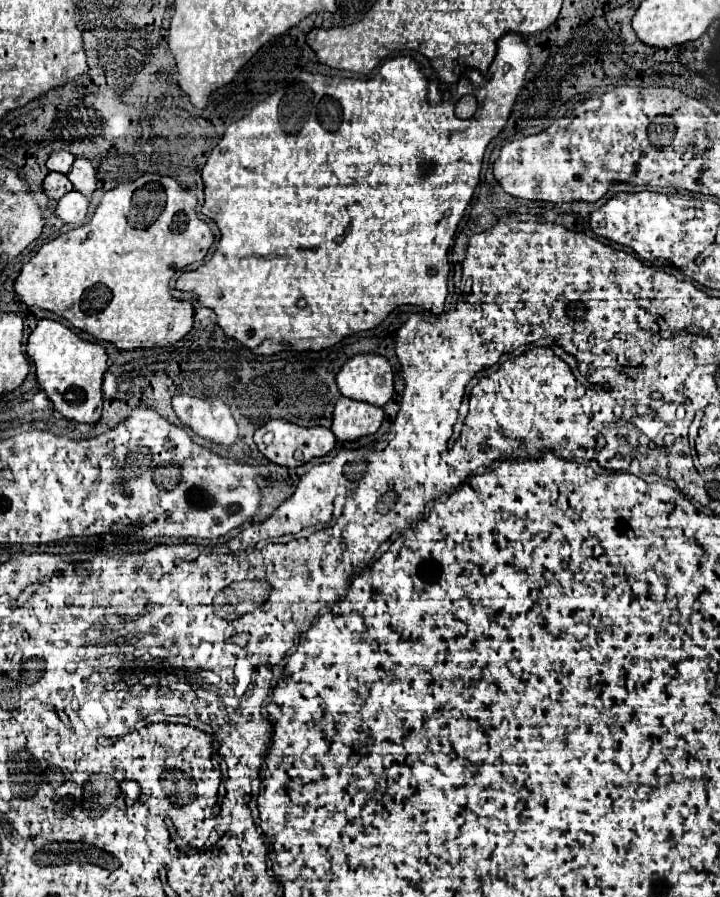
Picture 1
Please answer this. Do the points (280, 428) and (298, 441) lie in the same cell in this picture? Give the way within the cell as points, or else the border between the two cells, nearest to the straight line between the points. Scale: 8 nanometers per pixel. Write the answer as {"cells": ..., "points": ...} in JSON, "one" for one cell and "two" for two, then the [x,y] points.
{"cells":"one","points":[[300,437]]}

